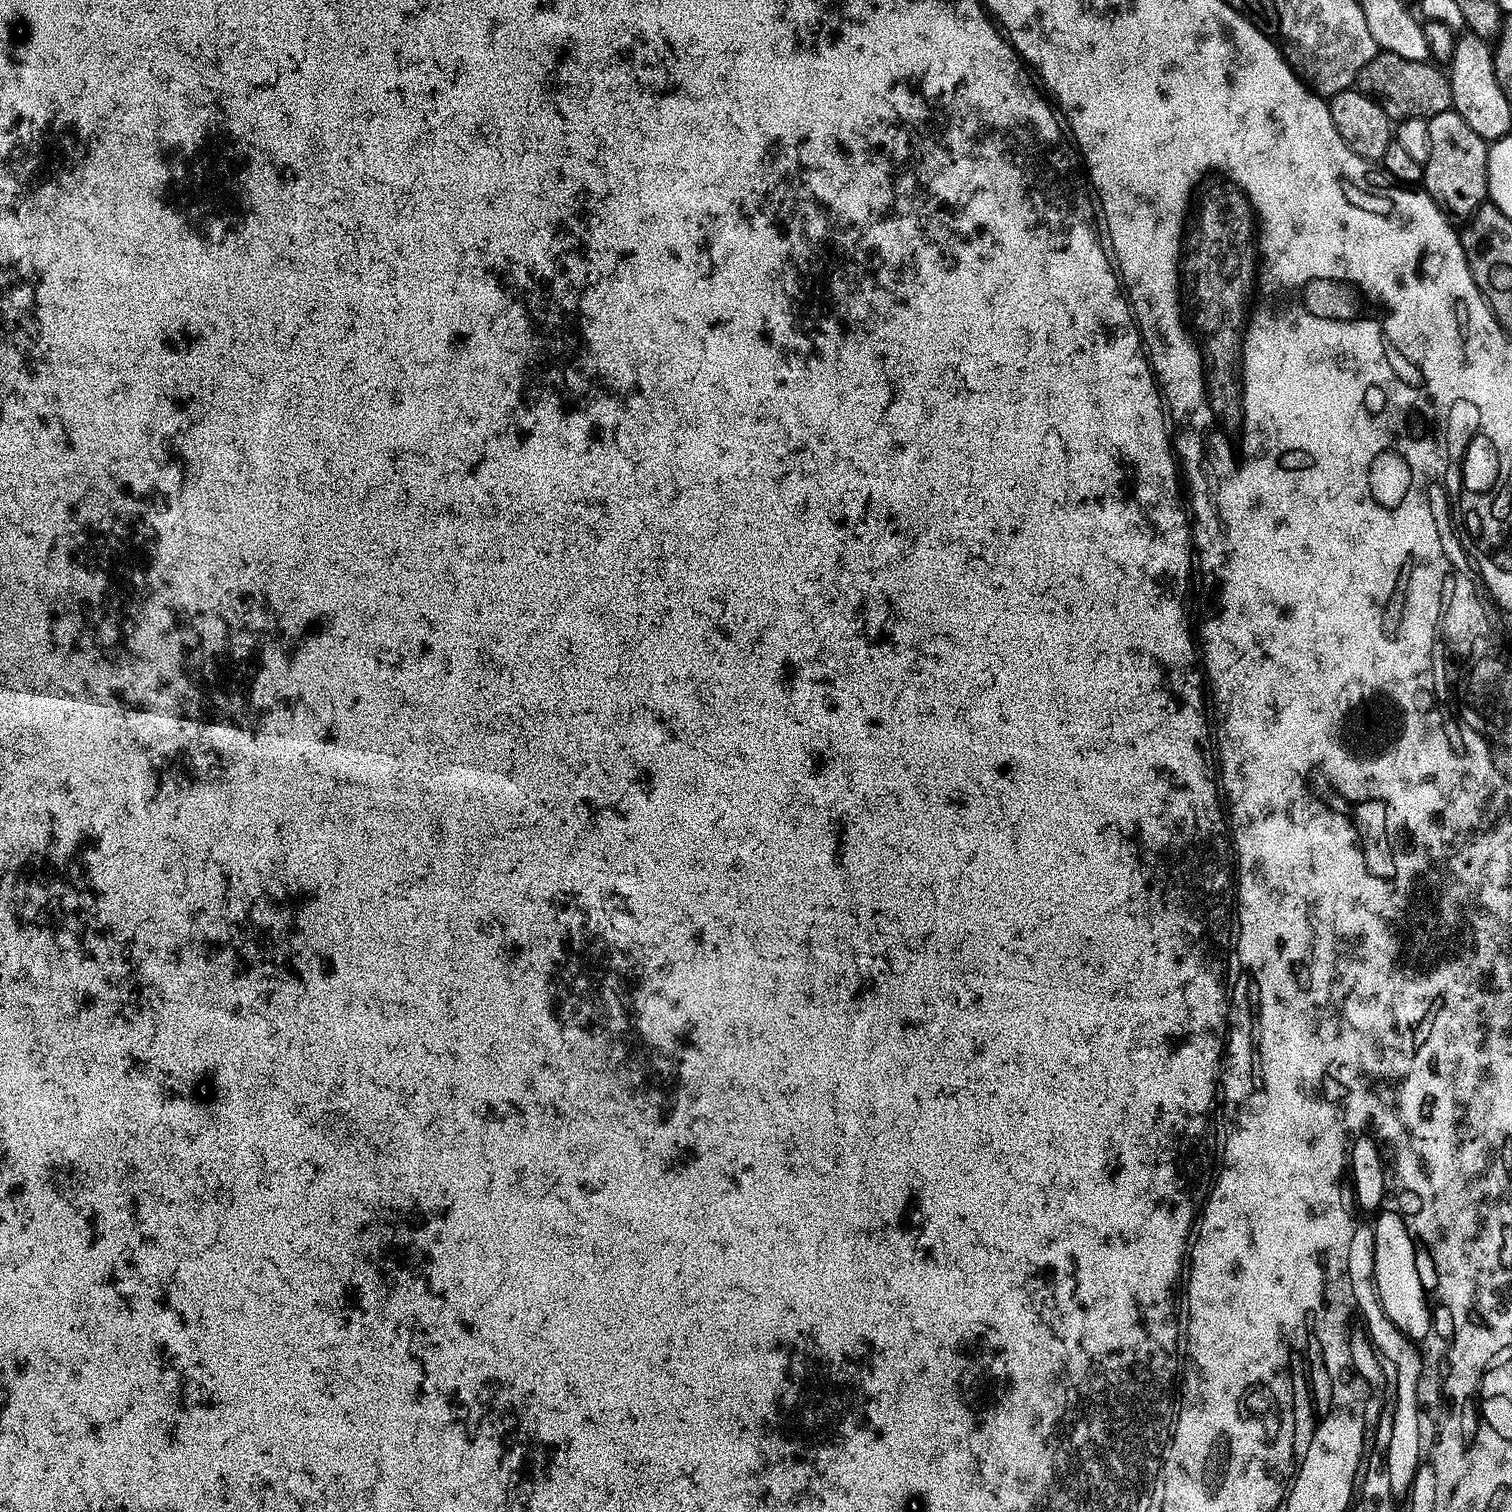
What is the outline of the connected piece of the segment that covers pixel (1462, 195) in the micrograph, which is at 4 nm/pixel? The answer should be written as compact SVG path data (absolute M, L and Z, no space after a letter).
M1455 110L1443 112L1428 121L1430 126L1430 162L1424 165L1423 191L1434 203L1452 216L1475 217L1479 208L1489 199L1488 195L1488 150L1490 144L1478 136L1477 131Z

